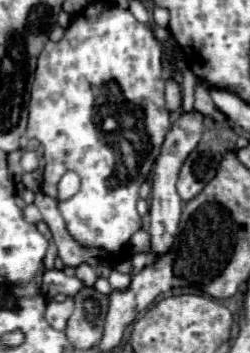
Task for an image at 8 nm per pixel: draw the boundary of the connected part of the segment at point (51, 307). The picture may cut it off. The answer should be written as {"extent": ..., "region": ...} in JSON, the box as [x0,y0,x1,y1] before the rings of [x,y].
{"extent":[45,298,73,330],"region":[[[67,298],[65,302],[47,302],[47,310],[45,310],[45,320],[55,328],[55,330],[65,330],[67,320],[73,312],[73,298]]]}

